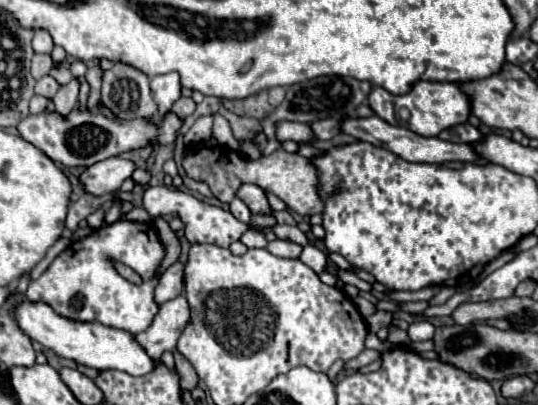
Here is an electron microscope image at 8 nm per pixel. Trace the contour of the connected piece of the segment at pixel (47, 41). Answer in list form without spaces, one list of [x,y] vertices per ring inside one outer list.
[[[35,30],[35,36],[33,36],[33,50],[39,52],[39,54],[49,54],[53,50],[53,40],[49,36],[47,30]]]

